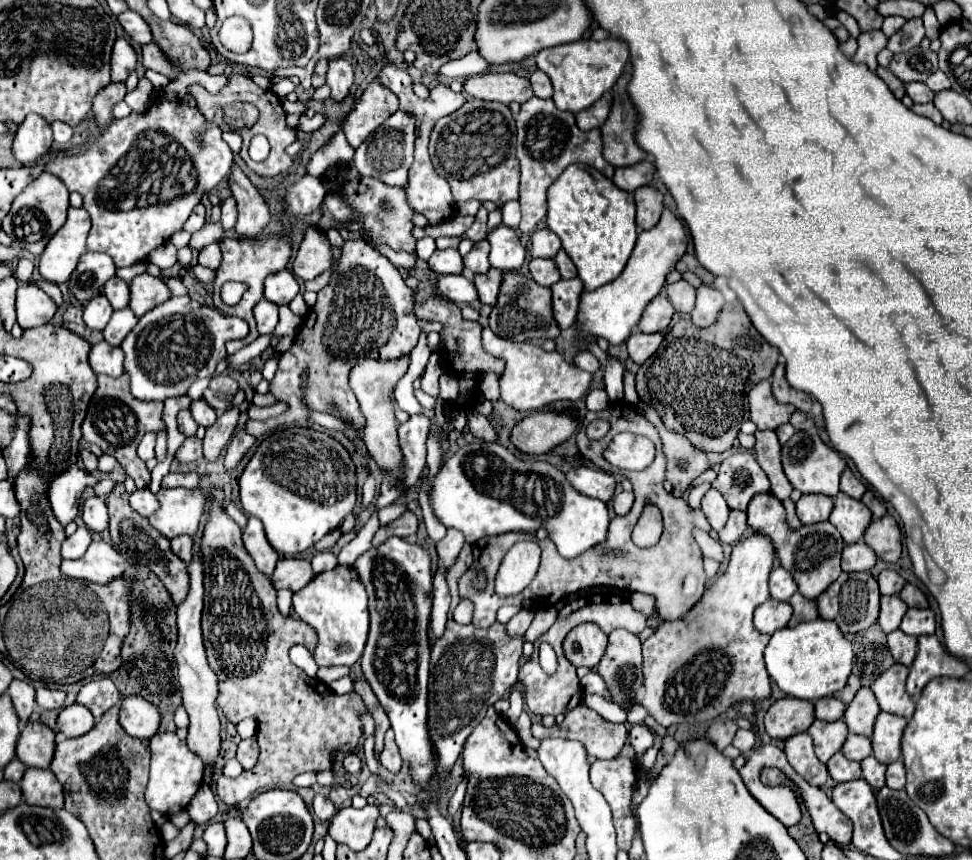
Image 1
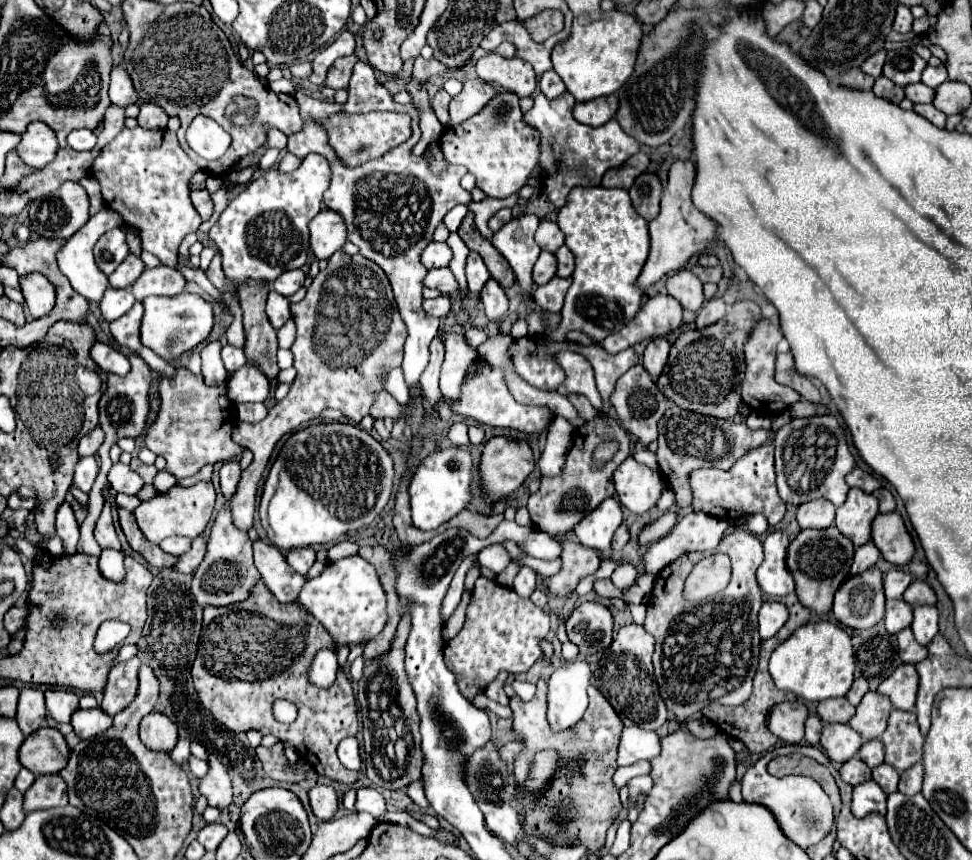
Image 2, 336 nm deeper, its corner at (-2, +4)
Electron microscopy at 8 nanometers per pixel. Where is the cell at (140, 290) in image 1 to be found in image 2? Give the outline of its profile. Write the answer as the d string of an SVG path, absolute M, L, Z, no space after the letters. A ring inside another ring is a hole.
M159 265L155 269L145 269L141 277L133 283L131 293L135 295L137 301L143 301L149 295L165 295L165 297L179 295L183 293L183 287L185 279L179 271L175 271L173 267Z

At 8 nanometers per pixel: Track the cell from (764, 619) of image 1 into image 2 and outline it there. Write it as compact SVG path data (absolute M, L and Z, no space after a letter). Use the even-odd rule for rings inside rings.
M767 601L763 603L759 611L759 633L763 639L769 639L777 635L777 631L787 623L787 607L779 601Z

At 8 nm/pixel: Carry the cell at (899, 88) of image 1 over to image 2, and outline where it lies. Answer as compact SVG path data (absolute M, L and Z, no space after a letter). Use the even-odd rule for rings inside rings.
M881 75L879 79L875 79L873 93L875 93L877 97L883 97L883 99L891 101L891 103L901 103L901 101L905 99L905 93L903 93L903 89L901 89L901 87L897 87L893 81L885 79L883 75Z

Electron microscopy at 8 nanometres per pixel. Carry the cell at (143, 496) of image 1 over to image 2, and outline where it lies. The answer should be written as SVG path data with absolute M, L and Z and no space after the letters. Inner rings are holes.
M115 463L107 475L111 487L117 493L125 493L125 495L137 495L143 489L143 479L131 471L127 465L123 463Z

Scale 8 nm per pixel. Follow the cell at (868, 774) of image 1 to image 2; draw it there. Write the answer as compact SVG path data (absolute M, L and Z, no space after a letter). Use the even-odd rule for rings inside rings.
M881 763L873 769L873 781L889 795L897 791L897 783L899 783L899 771L895 767L891 767L889 763Z

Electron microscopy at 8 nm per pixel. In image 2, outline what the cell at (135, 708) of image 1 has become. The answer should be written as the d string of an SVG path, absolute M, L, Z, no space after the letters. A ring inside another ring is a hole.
M149 713L141 719L141 741L153 751L171 753L177 745L177 727L163 713Z

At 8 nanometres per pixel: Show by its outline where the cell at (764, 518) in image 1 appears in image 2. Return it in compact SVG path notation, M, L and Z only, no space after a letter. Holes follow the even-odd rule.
M835 527L827 529L805 529L801 531L787 549L787 567L795 579L795 593L799 601L813 613L825 615L833 605L833 595L837 587L849 577L849 567L853 561L853 543Z

